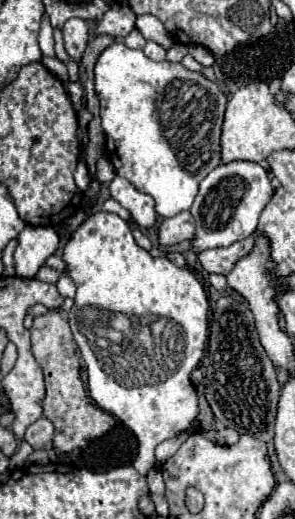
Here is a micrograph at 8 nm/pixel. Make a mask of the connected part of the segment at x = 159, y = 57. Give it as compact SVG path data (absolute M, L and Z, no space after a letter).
M148 41L148 43L146 43L144 53L146 53L146 57L150 57L152 61L164 61L164 59L166 59L166 49L160 47L160 45L154 43L154 41Z

